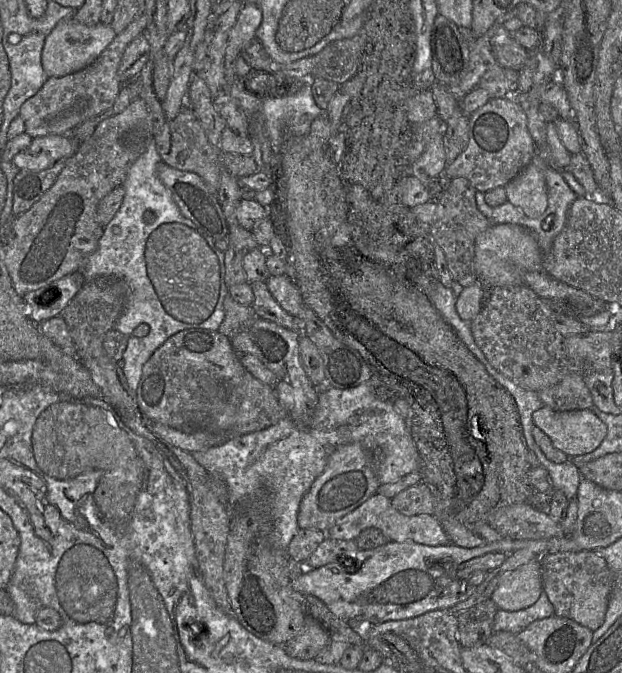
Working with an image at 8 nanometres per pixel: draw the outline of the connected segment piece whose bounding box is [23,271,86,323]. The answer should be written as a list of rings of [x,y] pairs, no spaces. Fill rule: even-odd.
[[[76,271],[25,294],[23,297],[28,308],[28,316],[33,322],[40,323],[61,315],[85,281],[82,273]]]

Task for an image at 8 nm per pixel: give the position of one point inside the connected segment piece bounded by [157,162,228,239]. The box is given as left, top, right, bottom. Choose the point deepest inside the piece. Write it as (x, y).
(197, 201)

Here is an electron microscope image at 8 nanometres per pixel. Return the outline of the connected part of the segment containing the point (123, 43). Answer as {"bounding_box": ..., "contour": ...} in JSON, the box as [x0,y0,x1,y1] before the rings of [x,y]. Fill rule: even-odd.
{"bounding_box":[19,13,148,138],"contour":[[[146,13],[132,21],[90,65],[64,75],[47,74],[36,91],[22,104],[19,116],[32,138],[46,135],[70,135],[82,122],[110,108],[115,102],[121,83],[118,68],[126,47],[143,34],[148,23]]]}

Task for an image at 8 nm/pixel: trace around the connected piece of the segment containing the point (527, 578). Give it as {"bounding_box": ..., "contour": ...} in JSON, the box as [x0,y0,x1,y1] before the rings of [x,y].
{"bounding_box":[490,558,543,611],"contour":[[[540,558],[503,574],[490,596],[499,609],[518,611],[533,605],[543,590]]]}

